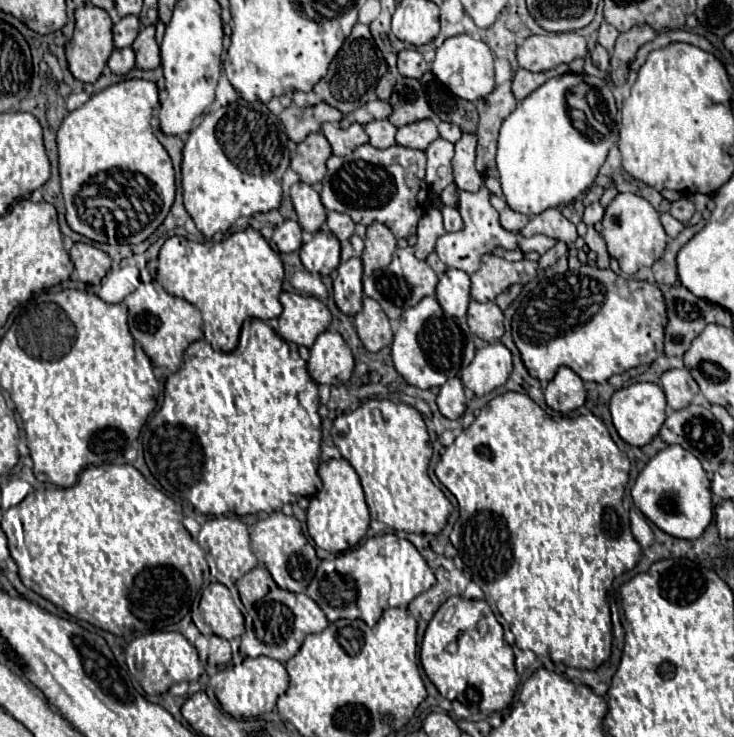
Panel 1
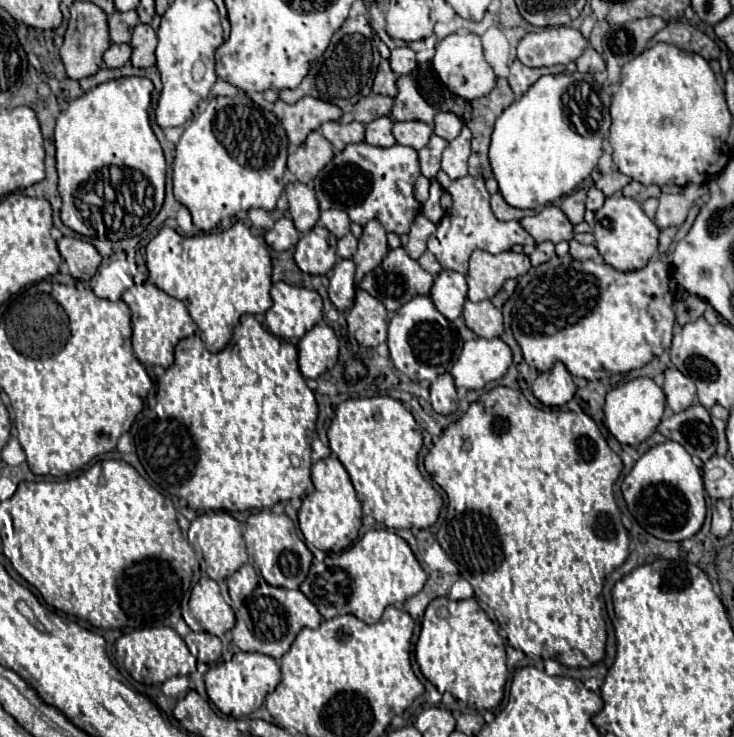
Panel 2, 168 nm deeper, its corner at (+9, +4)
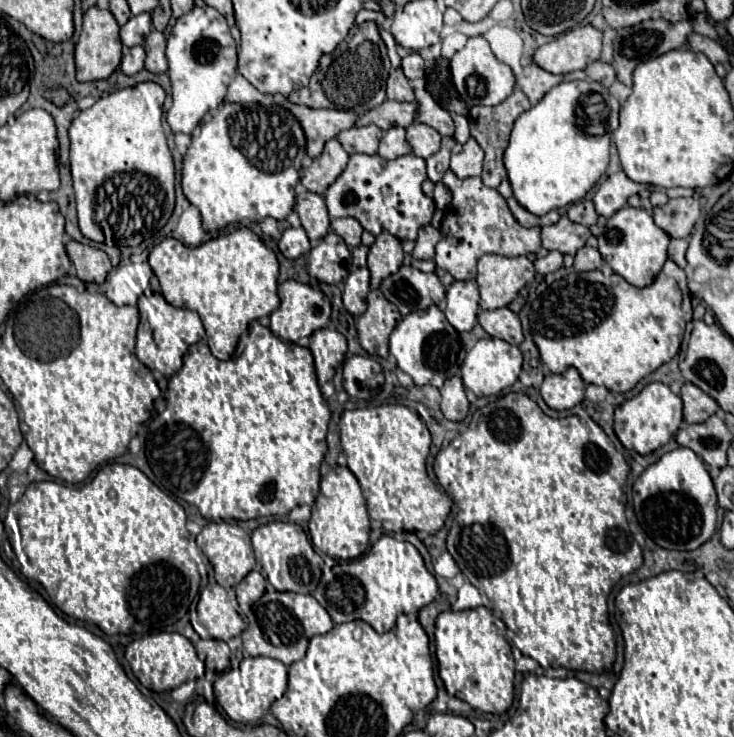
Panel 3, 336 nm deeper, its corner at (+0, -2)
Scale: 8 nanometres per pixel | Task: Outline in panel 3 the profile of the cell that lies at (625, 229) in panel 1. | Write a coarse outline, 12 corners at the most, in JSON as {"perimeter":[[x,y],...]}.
{"perimeter":[[624,207],[598,235],[614,273],[648,287],[670,235],[648,211]]}

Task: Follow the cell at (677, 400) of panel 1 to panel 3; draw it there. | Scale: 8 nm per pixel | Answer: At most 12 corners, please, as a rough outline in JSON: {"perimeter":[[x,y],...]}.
{"perimeter":[[692,383],[682,385],[684,421],[702,423],[718,403]]}

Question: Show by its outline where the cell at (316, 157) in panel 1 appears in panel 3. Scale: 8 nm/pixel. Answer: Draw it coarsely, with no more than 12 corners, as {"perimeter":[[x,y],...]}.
{"perimeter":[[336,139],[302,171],[302,185],[318,195],[336,181],[348,153]]}

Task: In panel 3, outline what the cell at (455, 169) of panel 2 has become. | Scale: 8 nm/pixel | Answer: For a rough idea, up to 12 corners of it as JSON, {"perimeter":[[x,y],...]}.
{"perimeter":[[470,137],[464,151],[450,159],[450,169],[460,177],[482,173],[484,151]]}

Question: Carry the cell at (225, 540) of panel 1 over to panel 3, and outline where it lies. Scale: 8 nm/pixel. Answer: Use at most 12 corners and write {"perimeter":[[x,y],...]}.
{"perimeter":[[210,521],[196,537],[228,591],[256,569],[237,522]]}

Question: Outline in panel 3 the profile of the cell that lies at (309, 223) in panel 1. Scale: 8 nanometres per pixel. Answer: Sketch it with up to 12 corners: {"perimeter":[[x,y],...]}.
{"perimeter":[[300,193],[296,213],[312,243],[328,233],[322,195]]}

